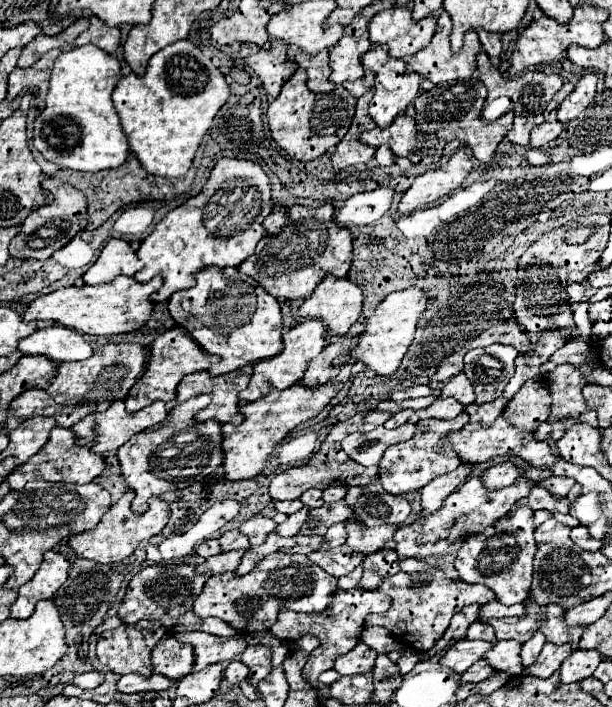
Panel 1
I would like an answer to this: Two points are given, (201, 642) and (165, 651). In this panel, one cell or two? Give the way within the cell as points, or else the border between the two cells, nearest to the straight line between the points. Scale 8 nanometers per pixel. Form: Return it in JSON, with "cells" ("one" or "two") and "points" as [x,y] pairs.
{"cells":"two","points":[[173,634],[175,636],[175,639],[177,639],[179,643],[189,644],[193,648],[193,653],[195,653],[195,663],[193,663],[193,671]]}

